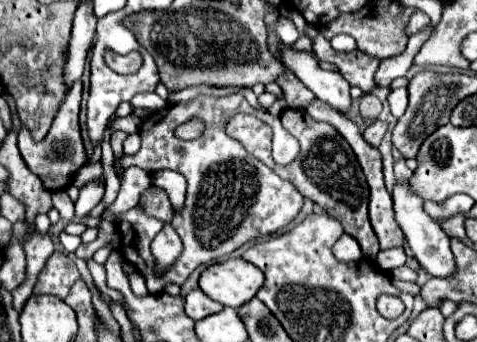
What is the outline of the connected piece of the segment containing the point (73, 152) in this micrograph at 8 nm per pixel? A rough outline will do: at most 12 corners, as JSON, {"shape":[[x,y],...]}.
{"shape":[[81,80],[45,140],[19,132],[25,164],[47,190],[63,190],[87,160],[79,134]]}

